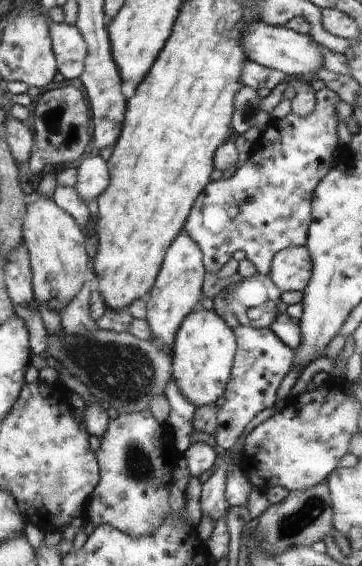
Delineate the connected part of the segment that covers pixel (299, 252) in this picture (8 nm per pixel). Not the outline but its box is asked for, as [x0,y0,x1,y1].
[269,247,313,292]

